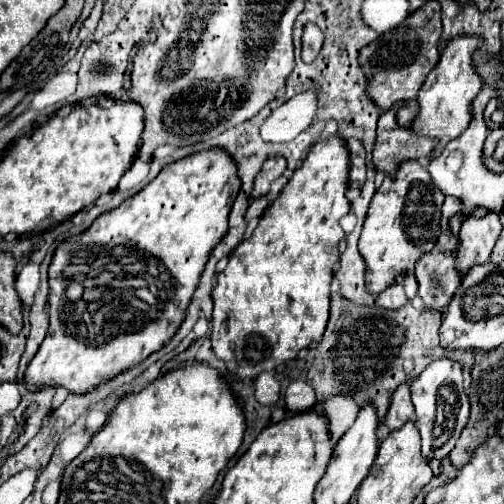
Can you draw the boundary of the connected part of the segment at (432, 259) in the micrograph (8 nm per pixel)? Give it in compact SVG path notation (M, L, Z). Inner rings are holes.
M443 232L429 256L417 262L415 278L419 282L419 296L425 308L433 312L445 312L461 278L455 270L457 238L451 232Z

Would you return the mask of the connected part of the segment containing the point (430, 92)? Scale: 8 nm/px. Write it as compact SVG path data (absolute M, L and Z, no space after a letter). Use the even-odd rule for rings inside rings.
M459 36L457 40L451 40L449 48L445 48L445 52L441 52L437 66L433 68L433 72L429 72L425 84L421 86L421 92L417 96L419 112L413 118L413 122L409 124L409 128L419 136L439 140L439 146L435 146L435 150L431 152L429 158L439 156L443 146L447 142L451 142L453 138L461 136L473 118L471 104L483 86L481 78L477 76L477 72L471 64L471 54L475 52L477 46L481 46L481 40L477 40L477 36Z

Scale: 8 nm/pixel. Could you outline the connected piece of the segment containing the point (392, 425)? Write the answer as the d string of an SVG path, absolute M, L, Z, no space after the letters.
M407 382L407 384L401 384L401 388L397 388L397 392L393 394L391 406L385 416L385 424L393 432L393 430L399 430L409 420L413 420L413 404L411 404L409 382Z

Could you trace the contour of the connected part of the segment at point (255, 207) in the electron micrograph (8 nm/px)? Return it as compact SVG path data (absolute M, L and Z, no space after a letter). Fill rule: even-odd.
M261 196L261 198L257 198L257 200L253 200L251 202L251 206L249 206L249 212L247 212L247 216L245 216L245 220L247 222L251 222L253 218L257 218L265 208L267 208L267 196Z

